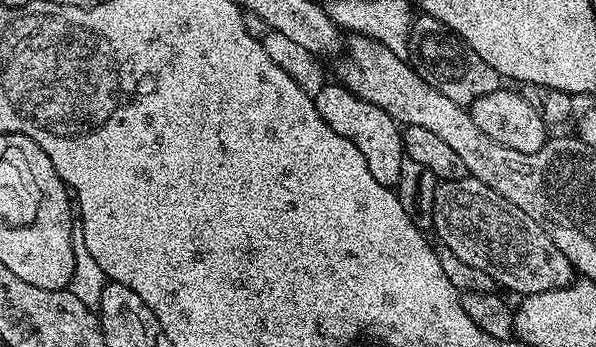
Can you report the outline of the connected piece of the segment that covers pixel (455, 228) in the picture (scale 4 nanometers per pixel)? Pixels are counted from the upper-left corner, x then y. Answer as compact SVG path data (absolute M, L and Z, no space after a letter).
M469 177L443 181L437 187L440 188L432 191L432 231L440 238L439 242L454 253L454 257L466 261L466 265L474 265L474 269L482 269L482 273L489 275L501 288L505 287L505 292L517 291L520 297L546 293L573 282L574 272L566 253L562 253L562 249L546 237L538 221L530 221L522 209L510 205L506 197L494 193L490 185L482 185L482 181Z

